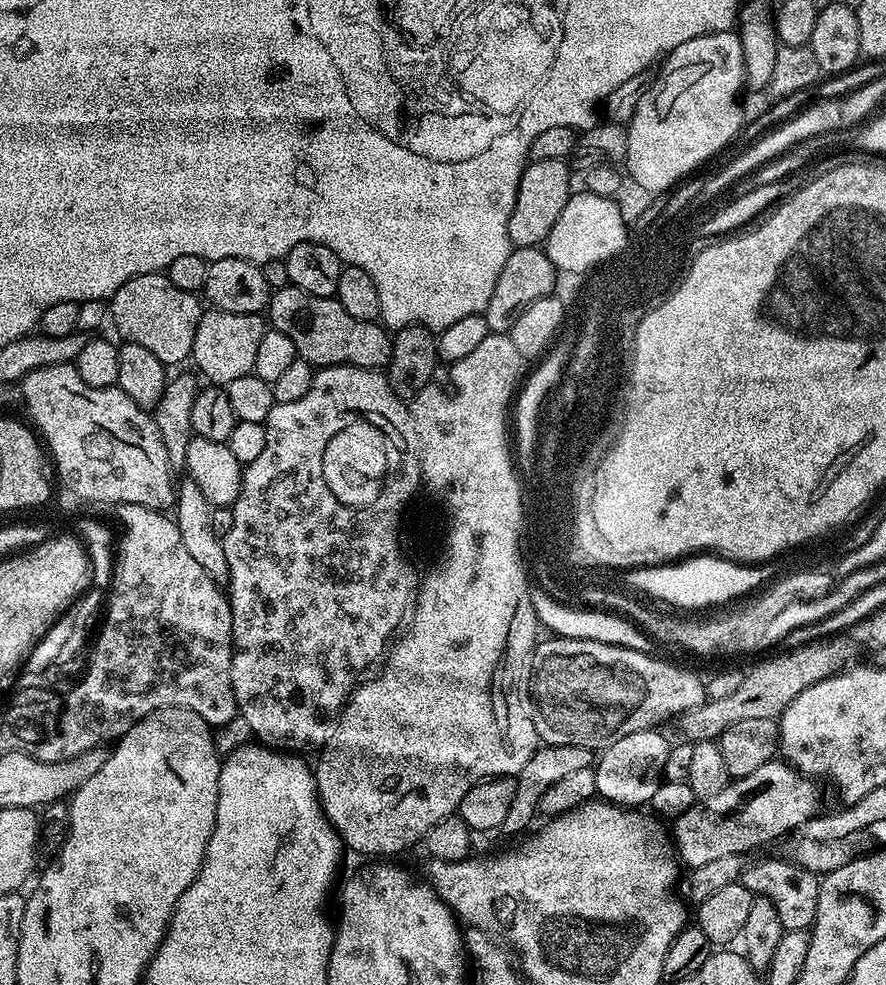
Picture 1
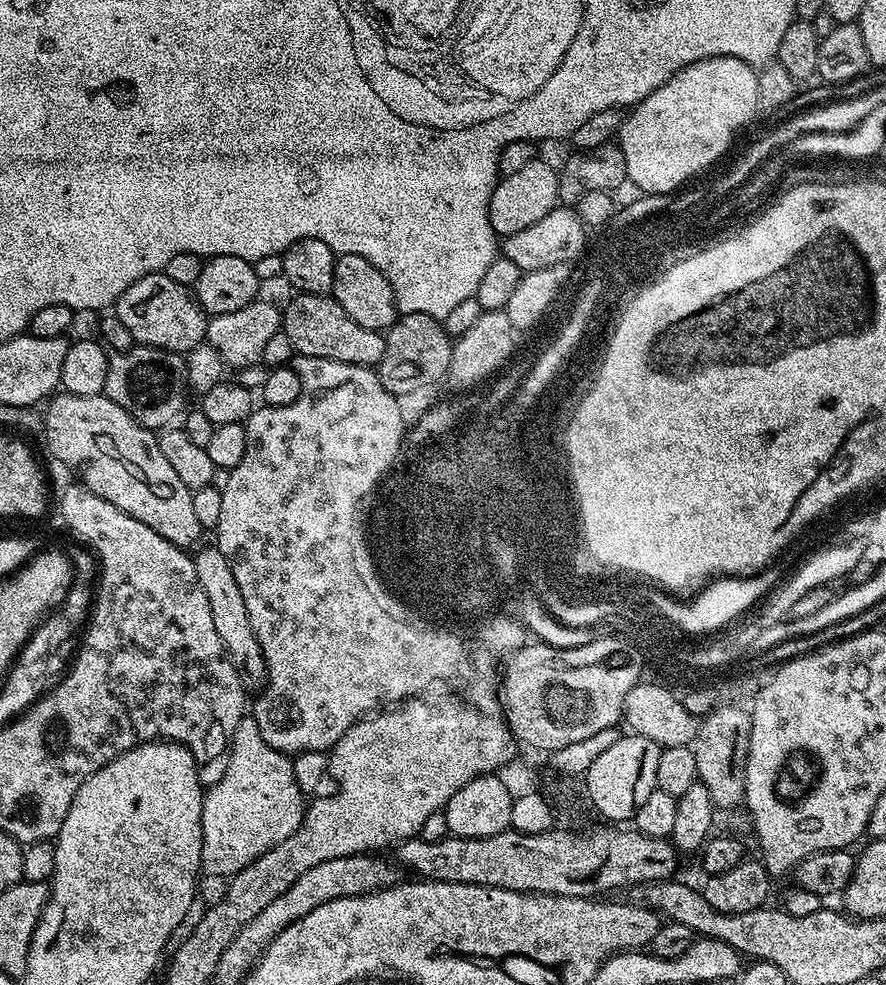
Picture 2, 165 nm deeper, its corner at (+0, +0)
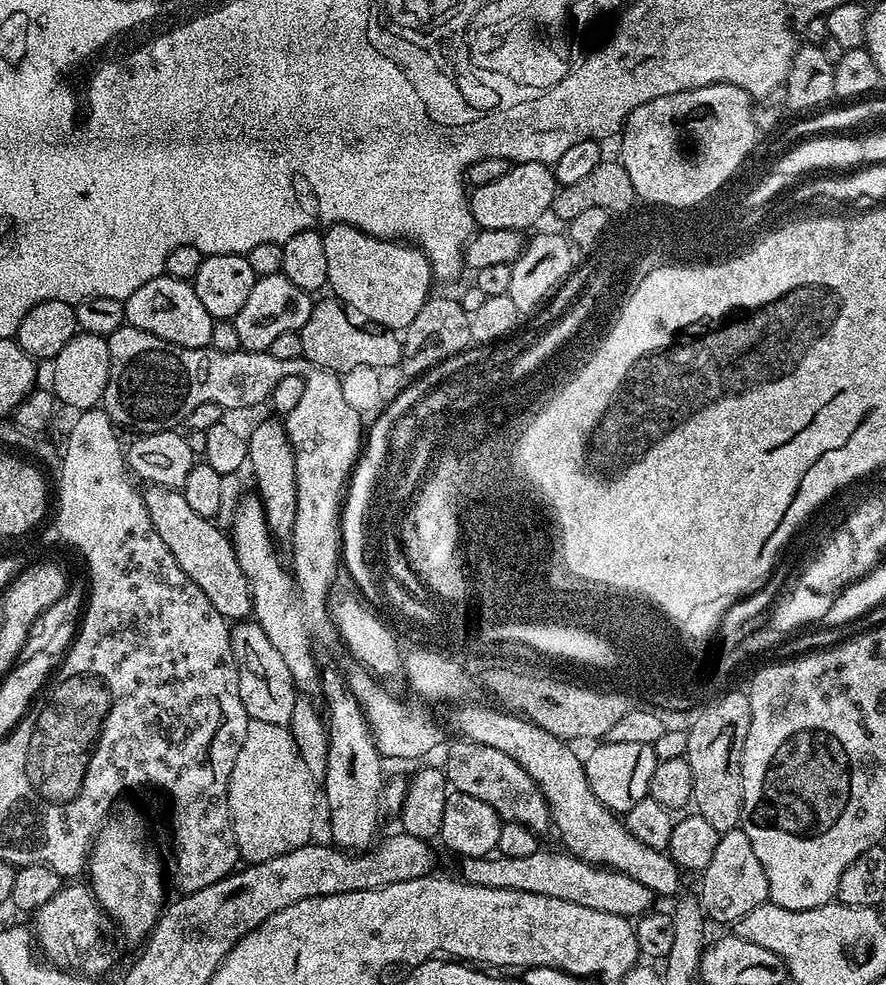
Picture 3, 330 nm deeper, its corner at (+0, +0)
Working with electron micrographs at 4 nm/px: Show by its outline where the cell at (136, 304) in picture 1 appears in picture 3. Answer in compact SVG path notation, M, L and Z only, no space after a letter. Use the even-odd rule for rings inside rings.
M165 274L146 282L146 286L138 286L138 290L134 290L134 294L130 294L130 298L124 301L124 319L138 330L148 331L150 334L178 346L206 348L210 345L213 318L210 314L206 314L206 306L202 306L195 287L187 280L179 280Z

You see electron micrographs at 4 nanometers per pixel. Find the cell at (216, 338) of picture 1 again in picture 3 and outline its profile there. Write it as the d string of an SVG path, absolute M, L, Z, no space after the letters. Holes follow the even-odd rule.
M283 272L257 276L254 290L250 290L250 298L246 298L246 303L242 305L242 310L238 310L234 321L241 349L267 352L274 338L299 332L302 326L306 326L306 318L310 318L313 303L313 297L306 290L294 286L294 282L290 282Z

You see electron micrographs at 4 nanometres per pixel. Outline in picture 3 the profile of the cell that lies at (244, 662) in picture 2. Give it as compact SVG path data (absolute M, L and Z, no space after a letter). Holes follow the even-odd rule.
M252 618L233 623L230 628L230 646L234 650L234 662L238 670L238 694L248 719L288 725L294 714L298 687L291 678L282 654L278 654L270 638L266 638L266 630L262 630L262 626Z

